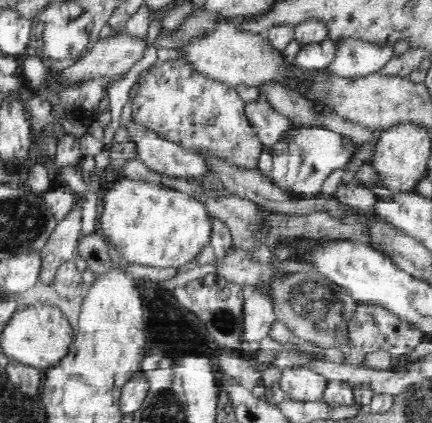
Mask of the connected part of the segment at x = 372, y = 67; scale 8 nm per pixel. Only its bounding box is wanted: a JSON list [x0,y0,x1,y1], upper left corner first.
[327,40,394,77]

